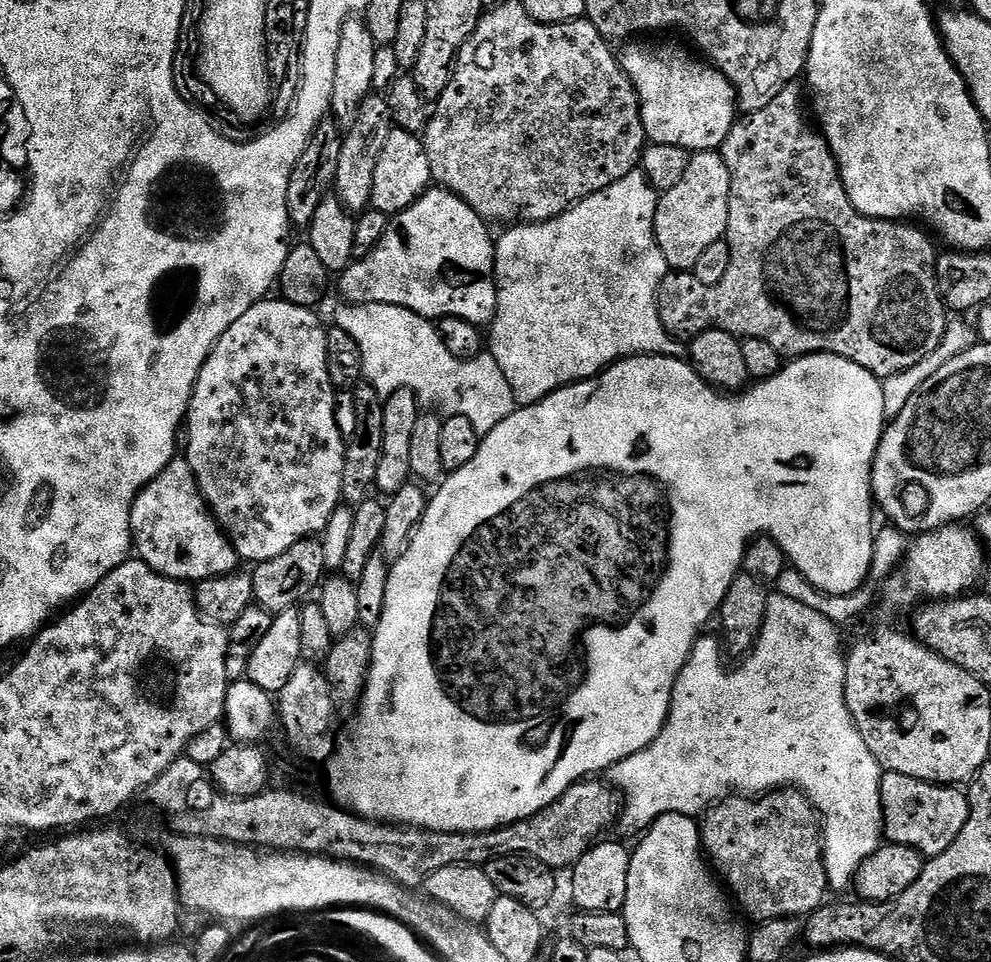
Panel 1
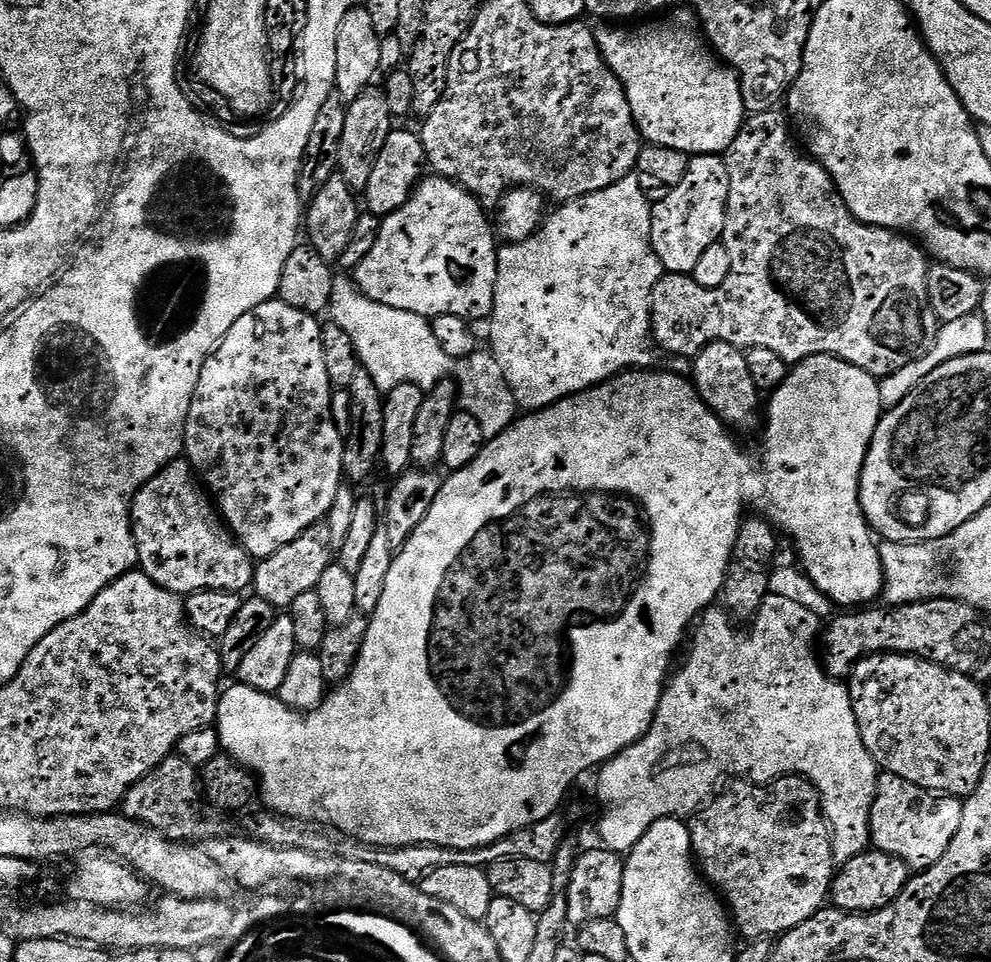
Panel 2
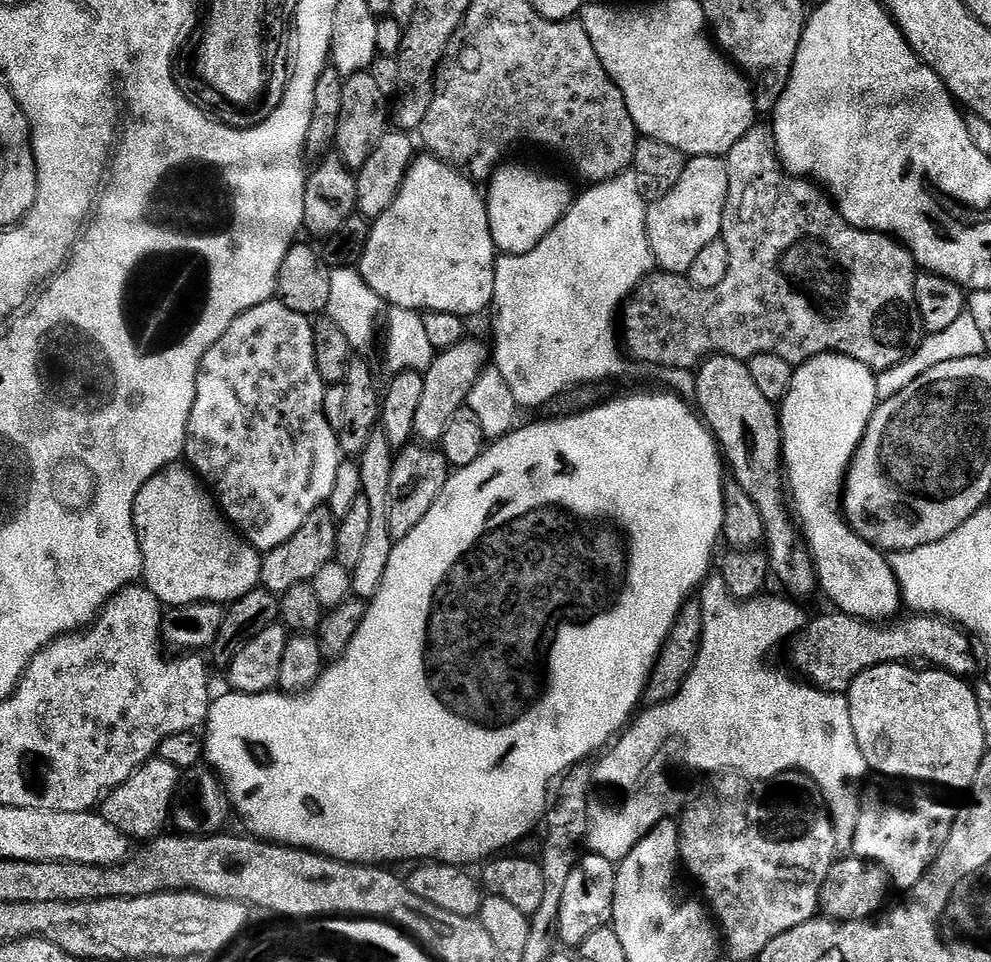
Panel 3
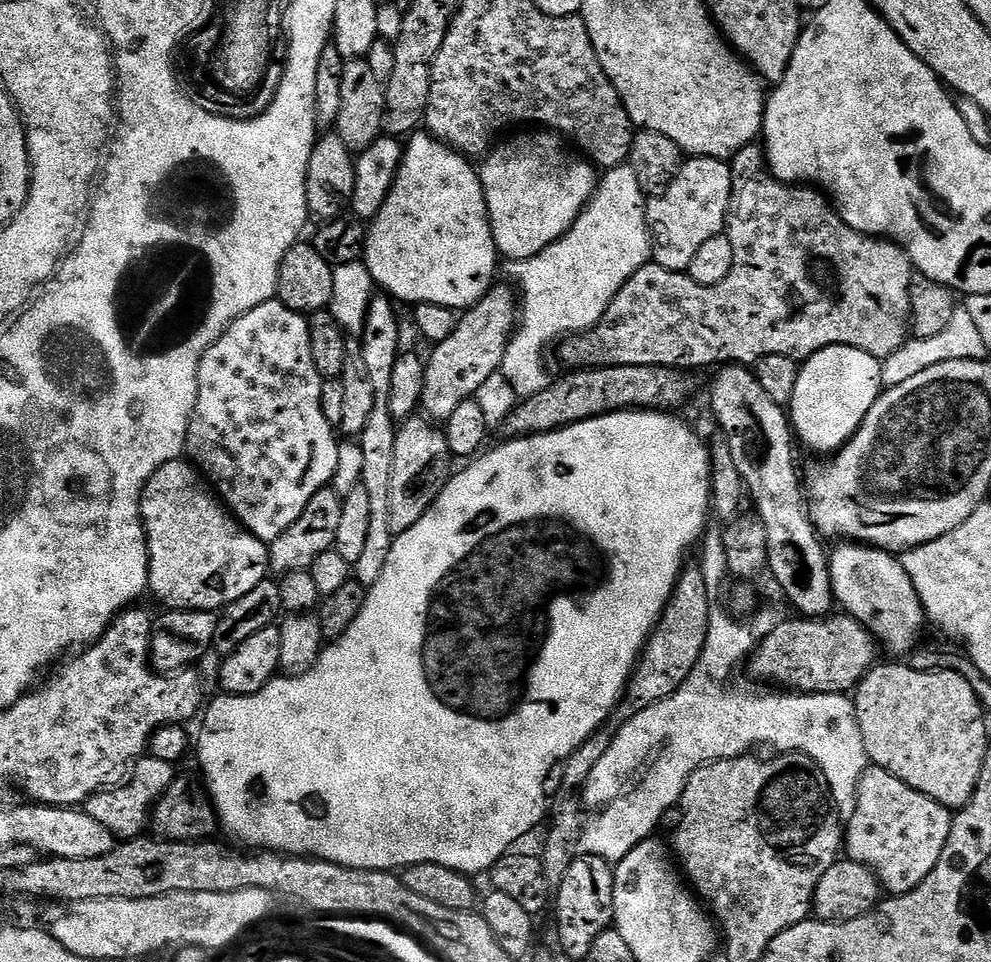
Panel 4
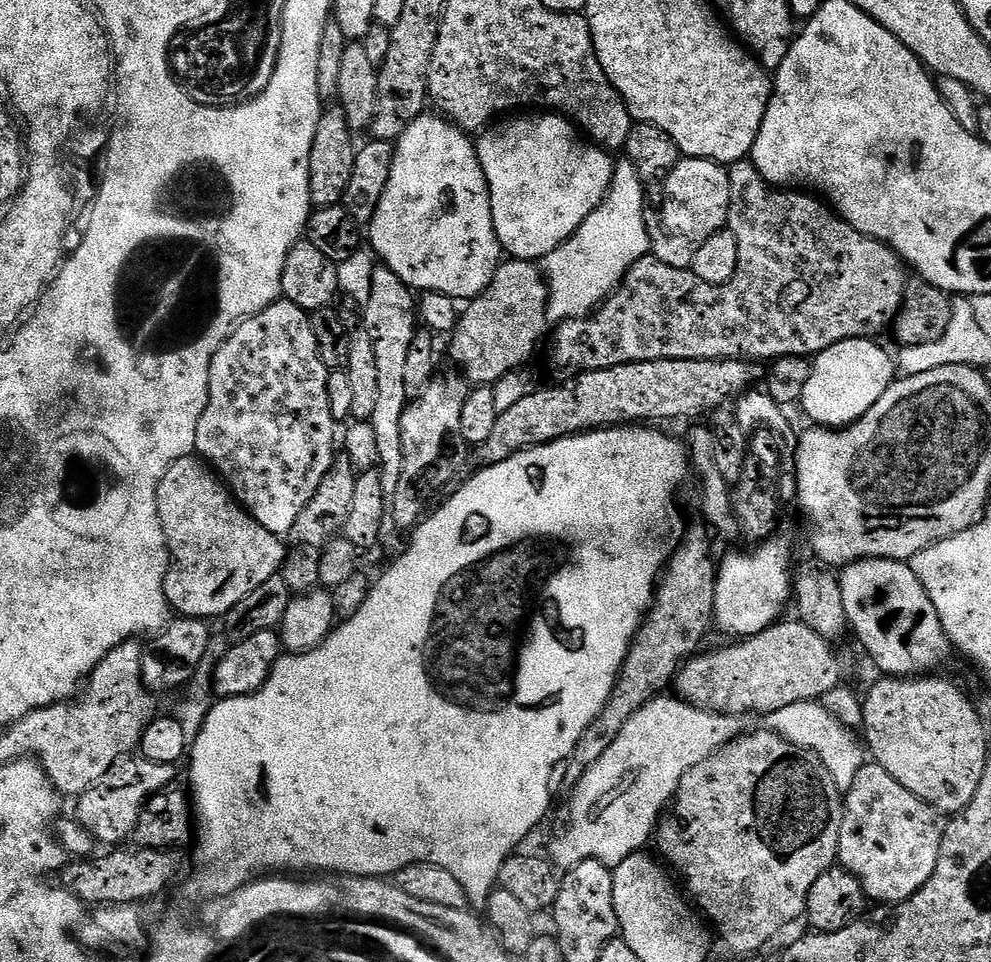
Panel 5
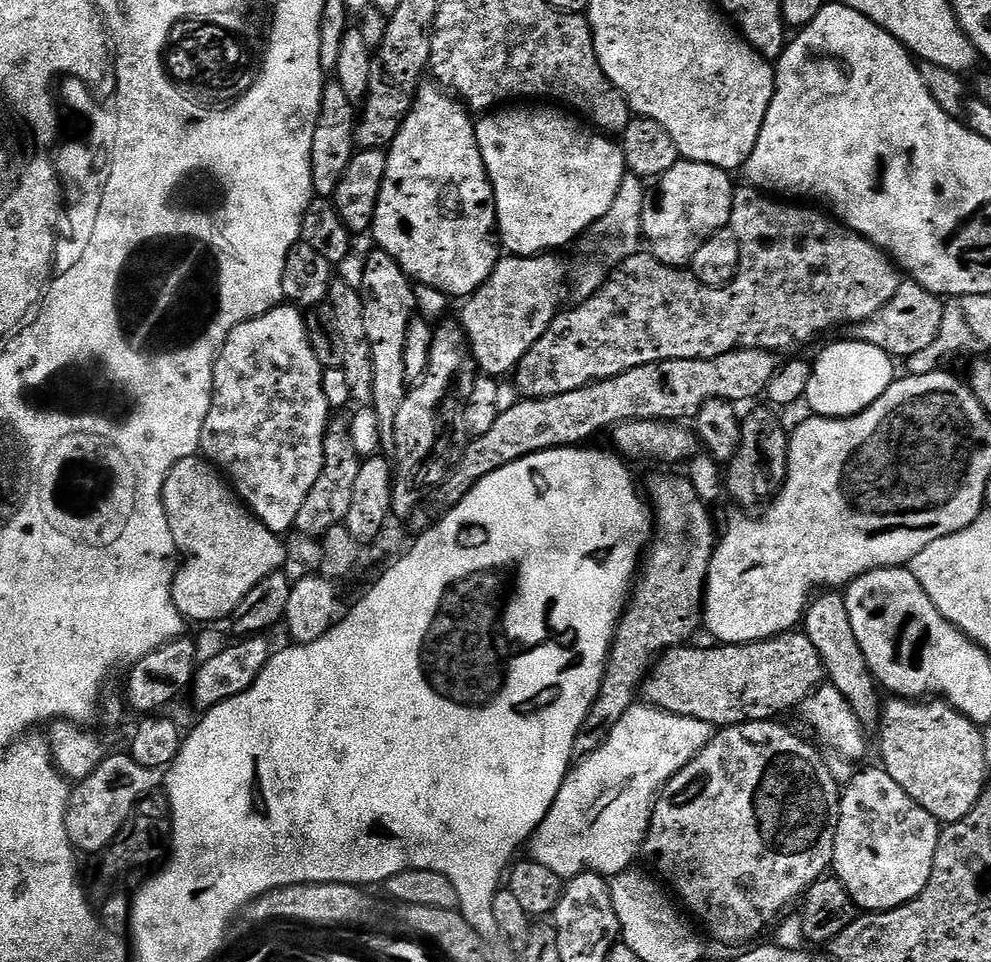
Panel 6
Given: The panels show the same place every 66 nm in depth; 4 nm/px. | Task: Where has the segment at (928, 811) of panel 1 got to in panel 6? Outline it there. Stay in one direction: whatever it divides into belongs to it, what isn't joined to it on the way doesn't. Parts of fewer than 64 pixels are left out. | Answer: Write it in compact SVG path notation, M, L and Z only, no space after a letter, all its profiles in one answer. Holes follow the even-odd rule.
M875 767L854 773L852 781L843 785L831 866L836 879L846 886L857 909L864 914L889 912L920 897L922 890L926 890L926 882L930 882L930 870L934 870L934 854L942 831L939 820L922 810L883 767Z

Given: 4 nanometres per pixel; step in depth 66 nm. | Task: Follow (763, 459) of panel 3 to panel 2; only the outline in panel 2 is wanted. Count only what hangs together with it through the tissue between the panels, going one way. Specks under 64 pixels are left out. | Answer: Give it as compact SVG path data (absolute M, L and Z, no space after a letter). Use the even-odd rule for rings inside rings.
M710 342L691 361L692 372L690 379L696 386L696 393L703 398L704 405L712 412L716 413L725 425L748 424L756 416L756 407L760 404L762 393L756 387L754 378L750 378L750 366L746 366L746 358L741 349L734 347L730 342Z

